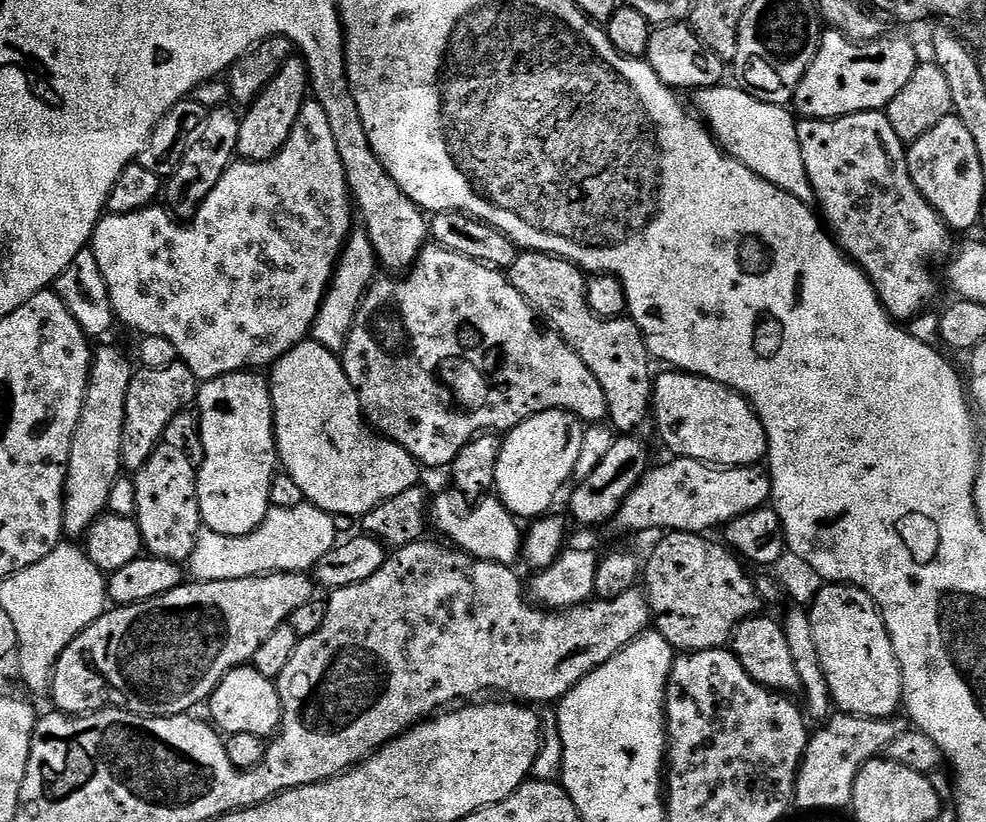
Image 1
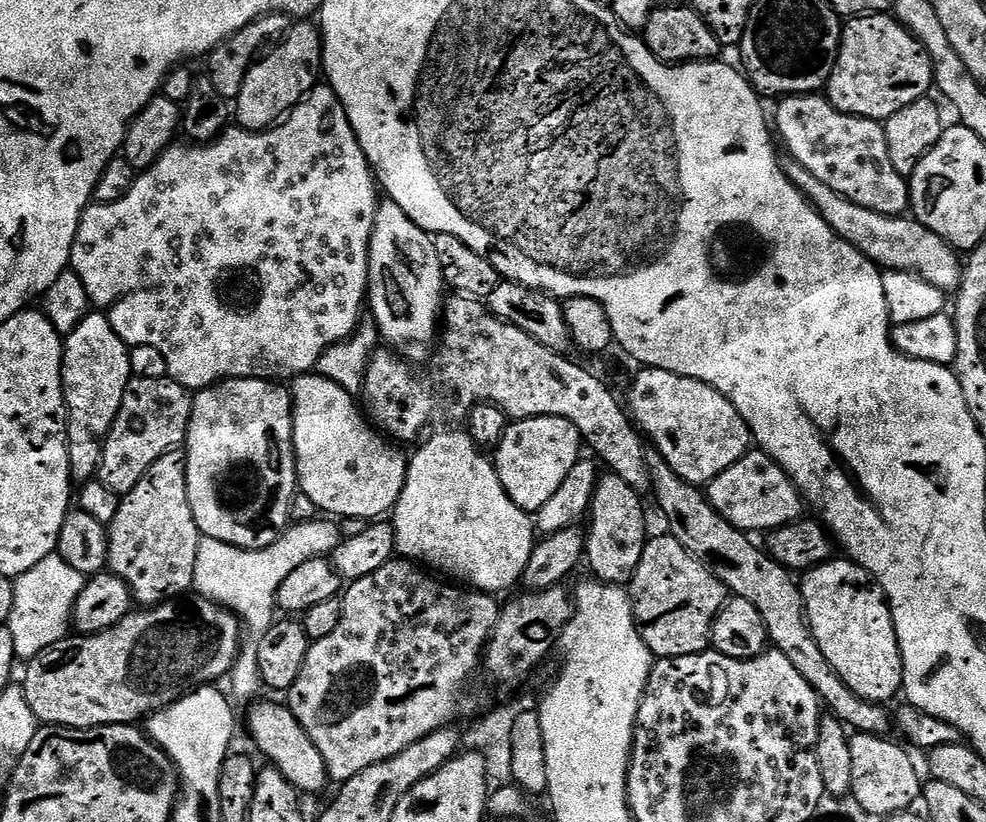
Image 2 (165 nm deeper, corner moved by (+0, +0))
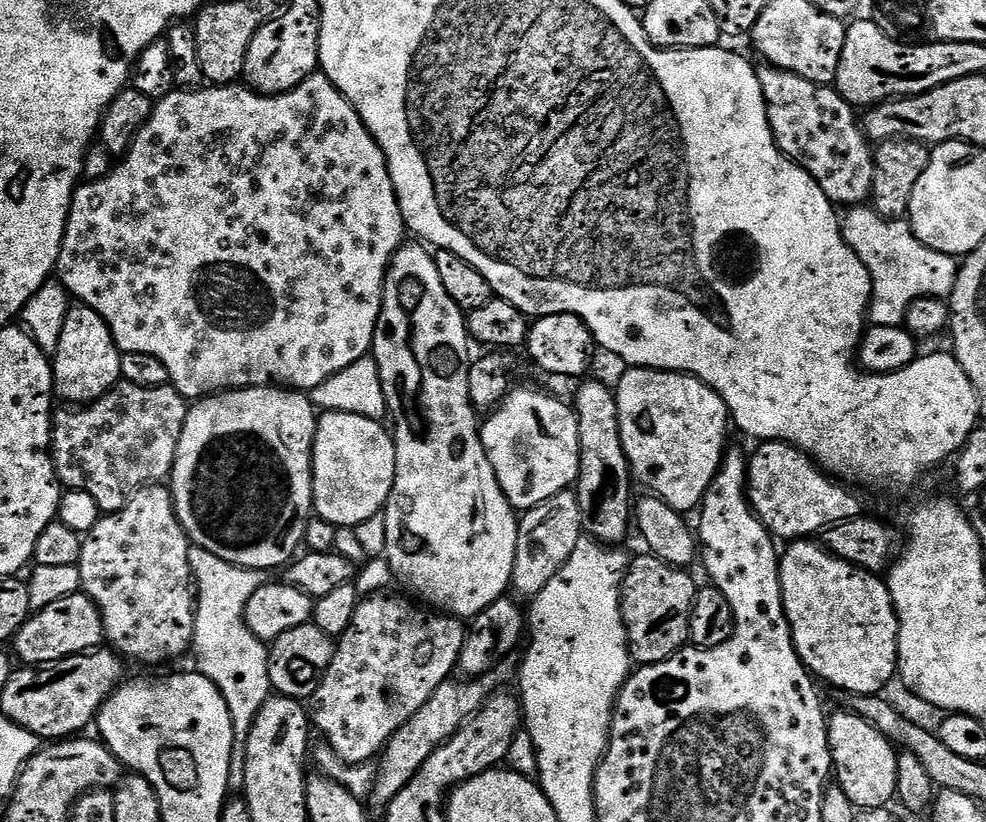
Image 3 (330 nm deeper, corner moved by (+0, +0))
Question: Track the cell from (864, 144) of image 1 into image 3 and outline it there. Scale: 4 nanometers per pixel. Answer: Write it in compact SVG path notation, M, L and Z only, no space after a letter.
M771 66L761 67L759 73L760 85L764 87L764 101L768 107L768 125L780 151L799 168L807 170L833 205L863 205L872 195L876 178L876 158L873 145L865 136L858 119L857 109L845 102L835 87L815 84L798 74L783 72L780 68Z

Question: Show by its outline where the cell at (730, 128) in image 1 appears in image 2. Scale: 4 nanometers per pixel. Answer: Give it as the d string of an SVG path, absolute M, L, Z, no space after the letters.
M792 162L789 165L786 171L790 182L794 182L797 190L808 199L809 204L826 222L826 226L833 228L846 243L854 246L854 250L861 252L867 260L884 270L917 273L931 286L937 287L945 294L955 293L959 288L962 275L961 253L951 248L938 234L934 234L934 230L926 230L926 226L904 214L887 216L874 210L866 210L866 206L858 206L834 190L830 190L826 182L818 182L818 178L814 178L814 174L810 174L810 170L806 170L800 164Z

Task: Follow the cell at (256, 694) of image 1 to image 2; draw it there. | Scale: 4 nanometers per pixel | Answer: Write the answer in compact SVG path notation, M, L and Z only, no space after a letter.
M283 703L280 704L256 704L248 712L248 732L256 743L256 748L265 756L271 767L280 771L296 791L301 794L307 792L320 792L327 784L330 784L330 777L322 754L318 754L318 746L302 730L298 718Z

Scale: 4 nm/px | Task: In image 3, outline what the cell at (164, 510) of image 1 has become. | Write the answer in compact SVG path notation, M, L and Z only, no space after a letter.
M157 482L138 489L121 512L101 515L94 530L83 537L83 542L78 565L80 587L100 608L100 614L104 617L104 639L111 651L129 661L132 659L141 660L144 664L160 664L193 647L196 596L188 557L190 541L176 513L171 487Z

